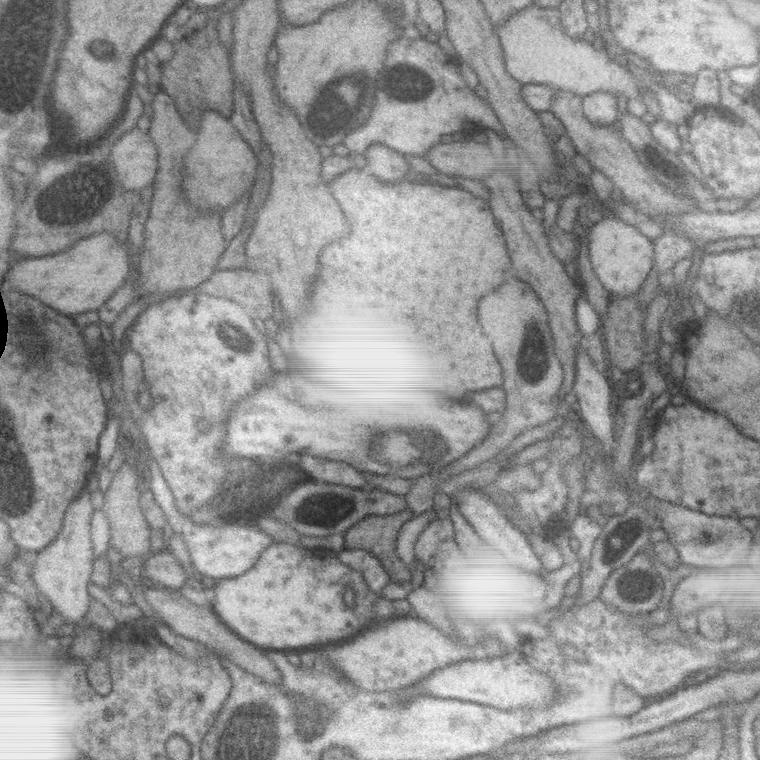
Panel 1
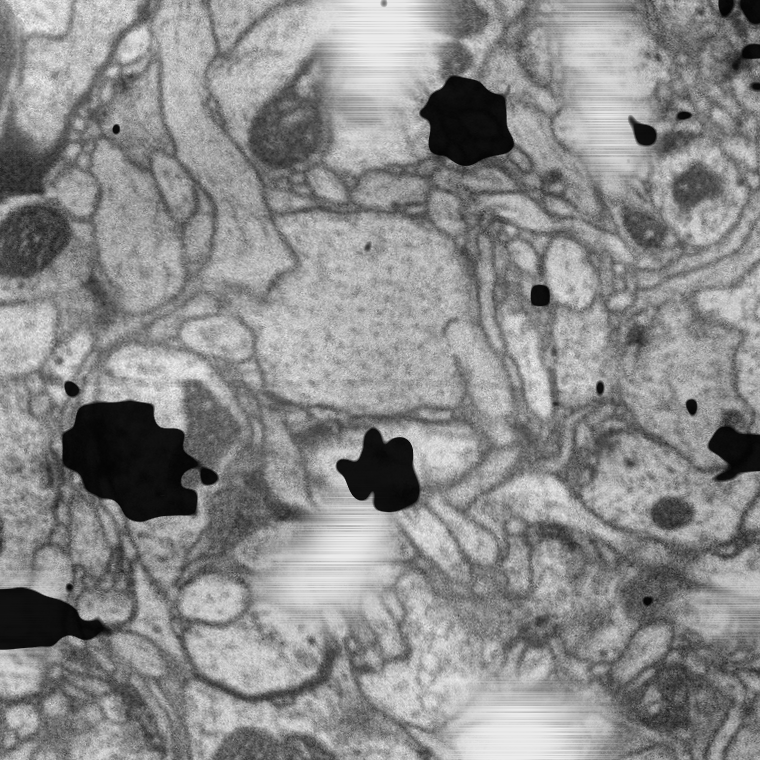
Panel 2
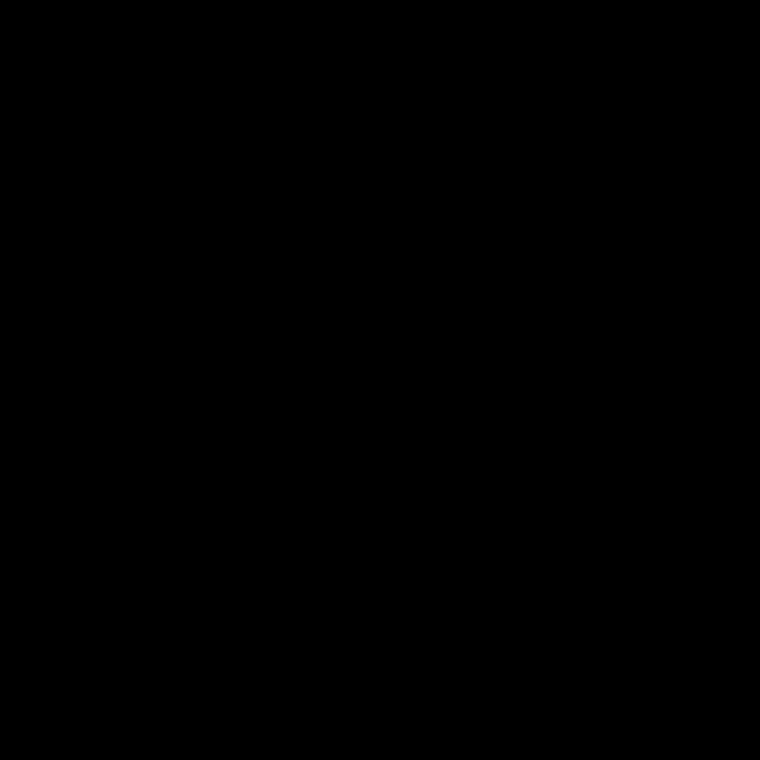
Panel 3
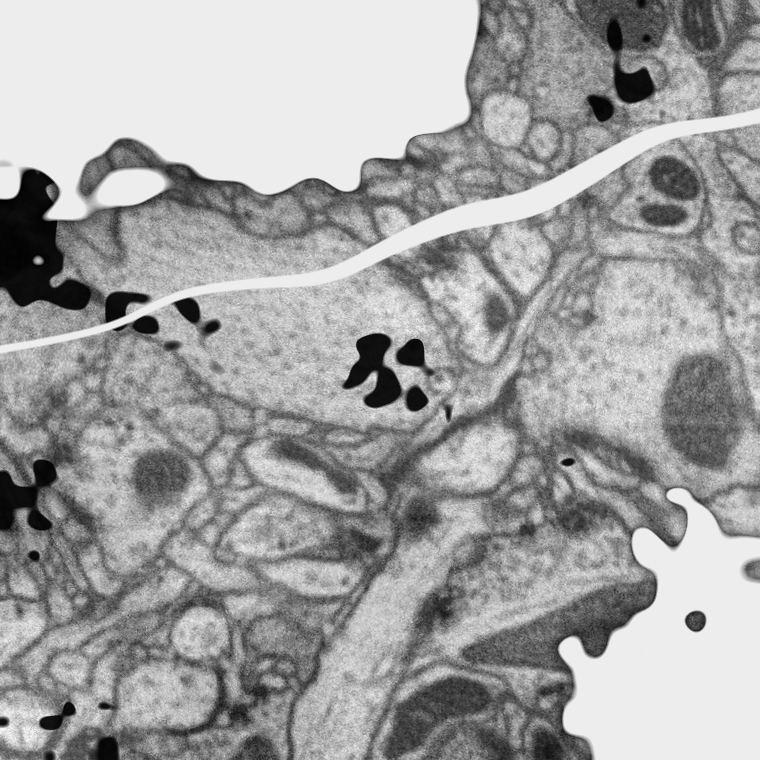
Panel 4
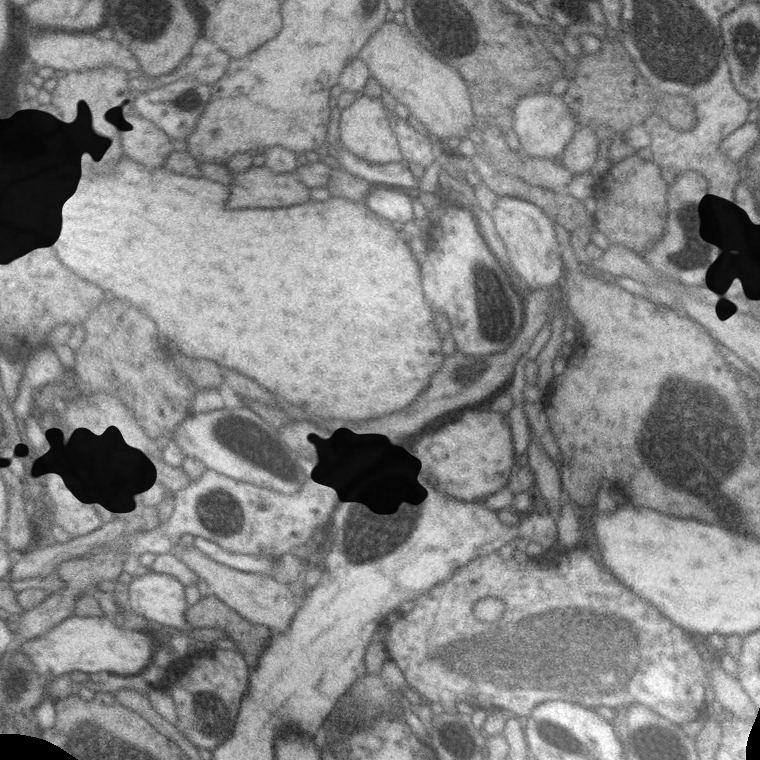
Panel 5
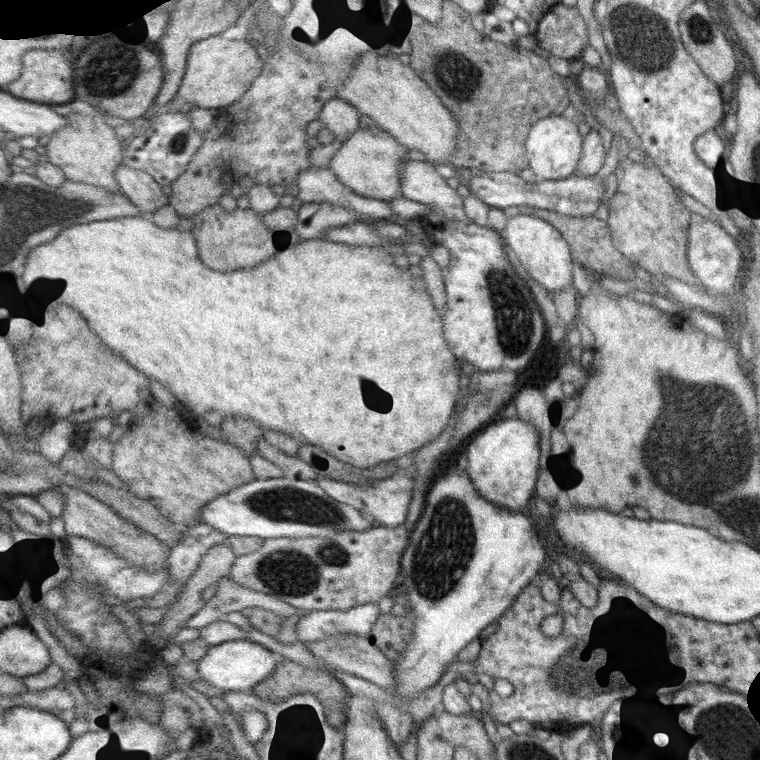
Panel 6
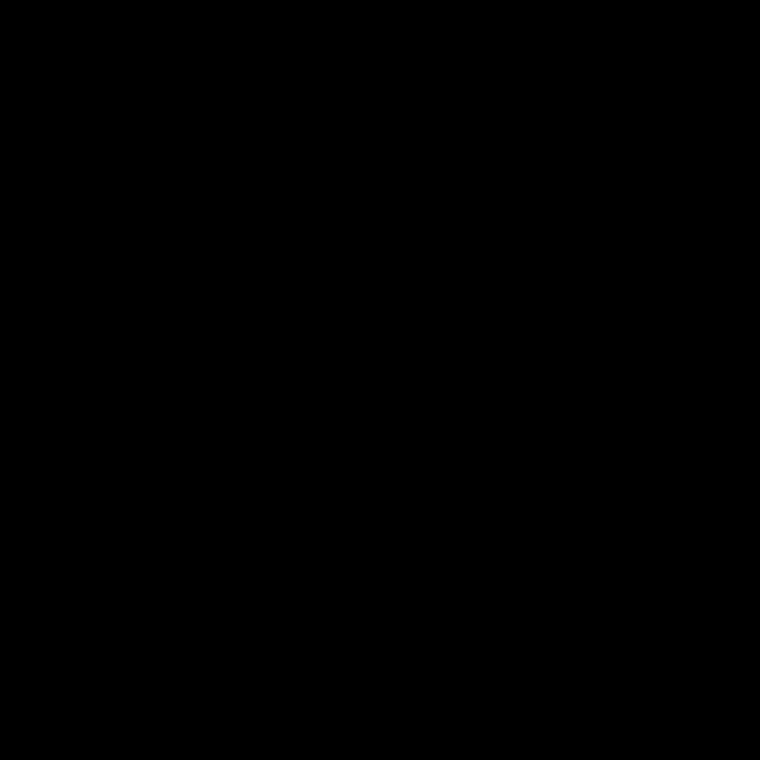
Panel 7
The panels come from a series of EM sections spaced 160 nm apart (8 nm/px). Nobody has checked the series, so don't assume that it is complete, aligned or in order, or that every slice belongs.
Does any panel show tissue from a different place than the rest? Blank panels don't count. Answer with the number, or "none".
none

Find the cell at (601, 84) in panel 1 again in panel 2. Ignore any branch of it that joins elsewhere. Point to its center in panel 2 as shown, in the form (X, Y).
(504, 77)

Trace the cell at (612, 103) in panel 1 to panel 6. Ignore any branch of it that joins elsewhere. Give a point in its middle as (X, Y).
(553, 149)

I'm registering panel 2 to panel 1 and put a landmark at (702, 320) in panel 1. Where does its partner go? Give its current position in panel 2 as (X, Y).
(655, 352)

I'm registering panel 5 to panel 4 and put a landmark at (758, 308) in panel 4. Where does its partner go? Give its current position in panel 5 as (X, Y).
(759, 363)

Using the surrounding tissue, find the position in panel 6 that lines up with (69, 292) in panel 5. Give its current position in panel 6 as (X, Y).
(114, 375)

